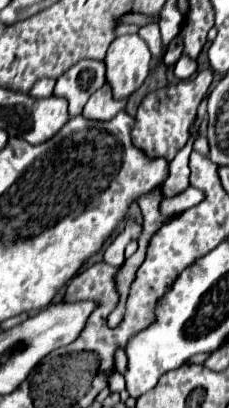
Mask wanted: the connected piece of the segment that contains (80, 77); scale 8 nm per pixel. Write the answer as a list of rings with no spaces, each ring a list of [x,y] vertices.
[[[77,62],[63,74],[63,78],[57,78],[55,84],[55,96],[61,96],[69,102],[69,116],[79,116],[87,98],[99,90],[99,86],[105,84],[105,66],[103,62]]]

